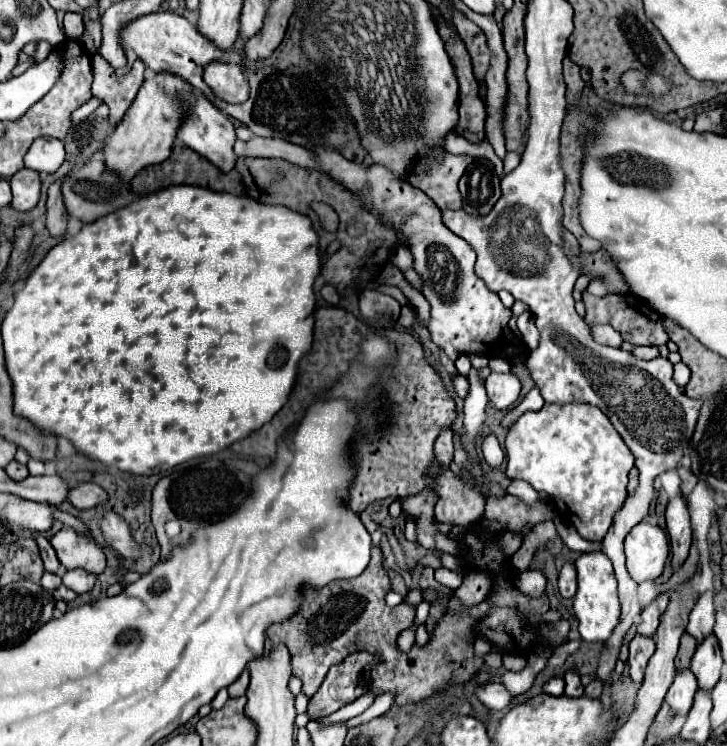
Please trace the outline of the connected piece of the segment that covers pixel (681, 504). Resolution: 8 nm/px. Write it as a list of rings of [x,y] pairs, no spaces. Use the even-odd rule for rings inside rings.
[[[679,493],[669,505],[667,505],[667,531],[669,531],[669,543],[671,543],[671,563],[681,567],[683,561],[689,555],[689,547],[691,547],[691,523],[689,523],[689,509],[687,509],[687,501],[683,499],[683,495]]]

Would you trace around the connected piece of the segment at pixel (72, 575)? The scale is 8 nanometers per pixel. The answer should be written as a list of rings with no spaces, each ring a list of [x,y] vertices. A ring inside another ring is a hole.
[[[75,569],[75,571],[65,571],[63,573],[63,585],[67,585],[69,589],[73,589],[75,593],[87,593],[93,589],[97,575],[83,571],[83,569]]]

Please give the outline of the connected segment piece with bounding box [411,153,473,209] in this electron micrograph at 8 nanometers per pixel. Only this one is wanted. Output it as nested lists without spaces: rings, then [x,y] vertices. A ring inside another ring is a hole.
[[[443,153],[443,157],[443,163],[433,165],[431,171],[425,171],[425,165],[419,165],[417,173],[411,175],[411,185],[427,193],[439,209],[461,209],[463,201],[457,183],[473,157],[451,153]]]

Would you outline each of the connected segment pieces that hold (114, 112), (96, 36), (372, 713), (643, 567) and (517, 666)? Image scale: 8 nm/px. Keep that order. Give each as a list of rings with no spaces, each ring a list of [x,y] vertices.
[[[93,55],[93,67],[95,67],[93,95],[109,105],[109,121],[113,129],[123,119],[139,87],[143,85],[145,65],[141,61],[135,61],[125,75],[117,77],[113,67],[101,55]]]
[[[101,18],[96,19],[95,21],[89,21],[85,23],[85,31],[93,37],[93,45],[95,45],[95,53],[99,51],[101,47]]]
[[[391,693],[377,695],[377,697],[375,697],[375,701],[373,701],[373,705],[371,705],[369,709],[365,709],[361,715],[357,715],[357,717],[353,717],[353,719],[345,721],[345,727],[347,727],[347,729],[353,729],[353,727],[357,727],[359,723],[363,725],[365,721],[375,719],[375,717],[379,717],[379,715],[387,713],[387,711],[391,709],[391,705],[393,705],[393,695],[391,695]]]
[[[641,521],[625,537],[627,571],[637,583],[657,579],[663,573],[667,555],[669,555],[667,537],[657,525]]]
[[[505,655],[503,657],[503,667],[507,671],[521,671],[525,665],[527,665],[525,657],[519,657],[519,655]]]

